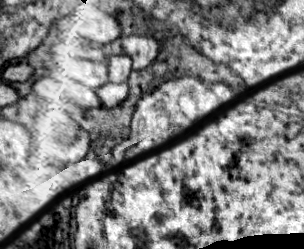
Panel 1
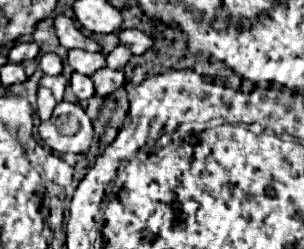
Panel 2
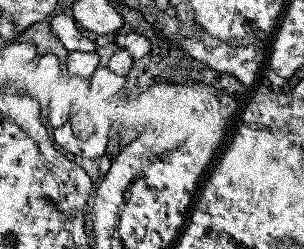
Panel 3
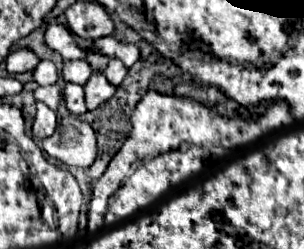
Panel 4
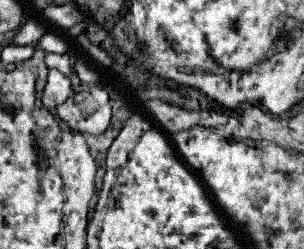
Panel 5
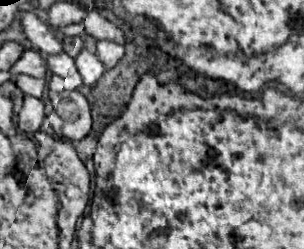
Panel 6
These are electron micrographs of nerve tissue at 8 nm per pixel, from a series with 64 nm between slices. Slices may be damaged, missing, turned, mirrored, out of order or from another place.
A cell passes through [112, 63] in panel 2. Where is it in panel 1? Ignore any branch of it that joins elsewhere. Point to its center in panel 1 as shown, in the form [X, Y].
[120, 67]

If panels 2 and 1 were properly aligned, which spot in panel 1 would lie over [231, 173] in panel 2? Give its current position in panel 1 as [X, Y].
[235, 141]

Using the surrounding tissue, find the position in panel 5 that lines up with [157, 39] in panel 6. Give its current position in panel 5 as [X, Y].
[136, 64]

